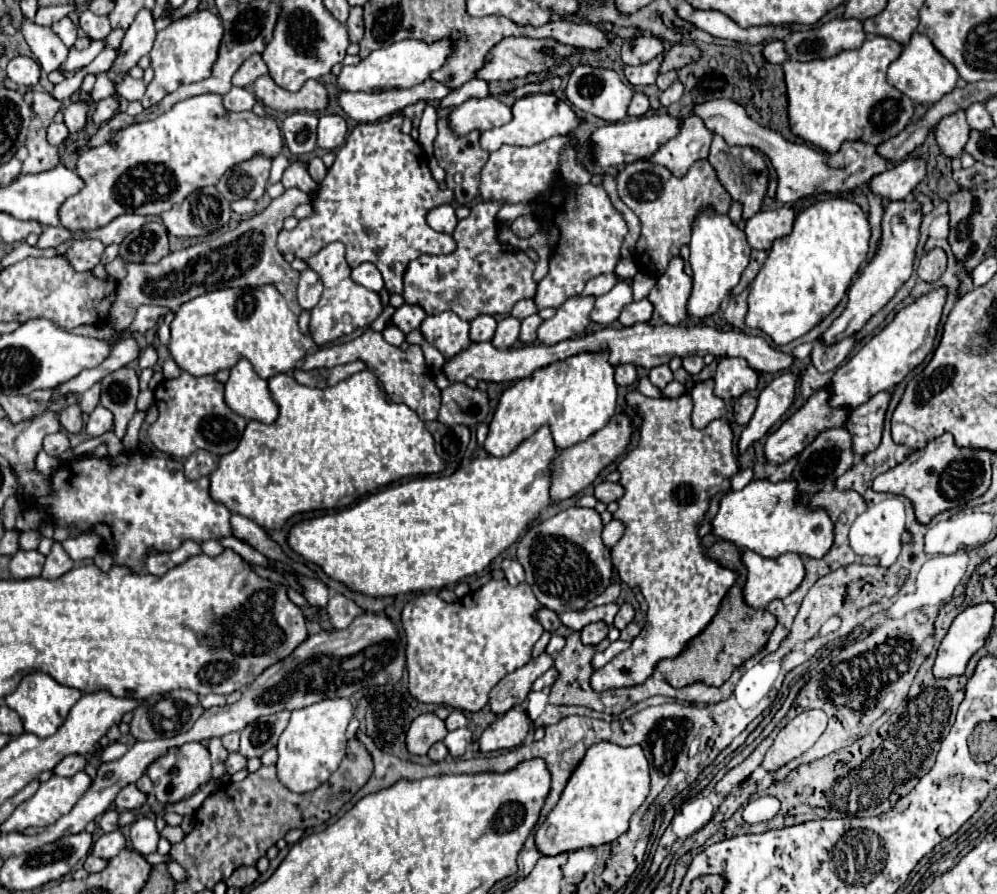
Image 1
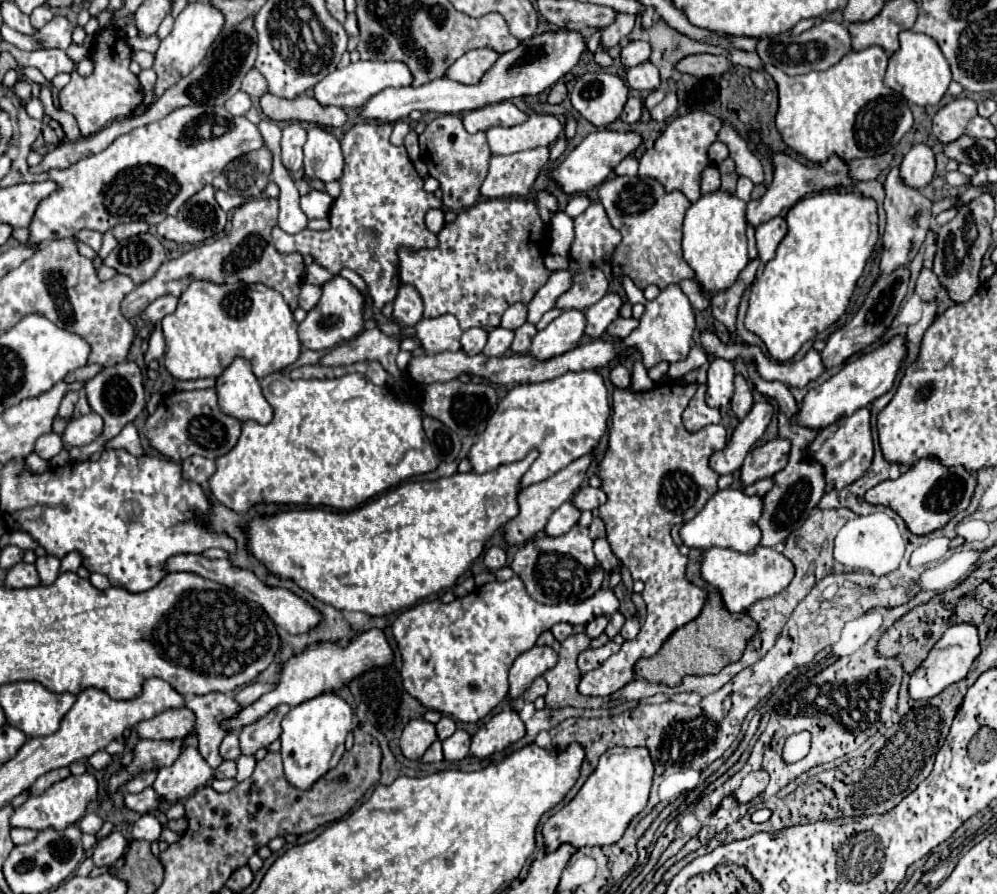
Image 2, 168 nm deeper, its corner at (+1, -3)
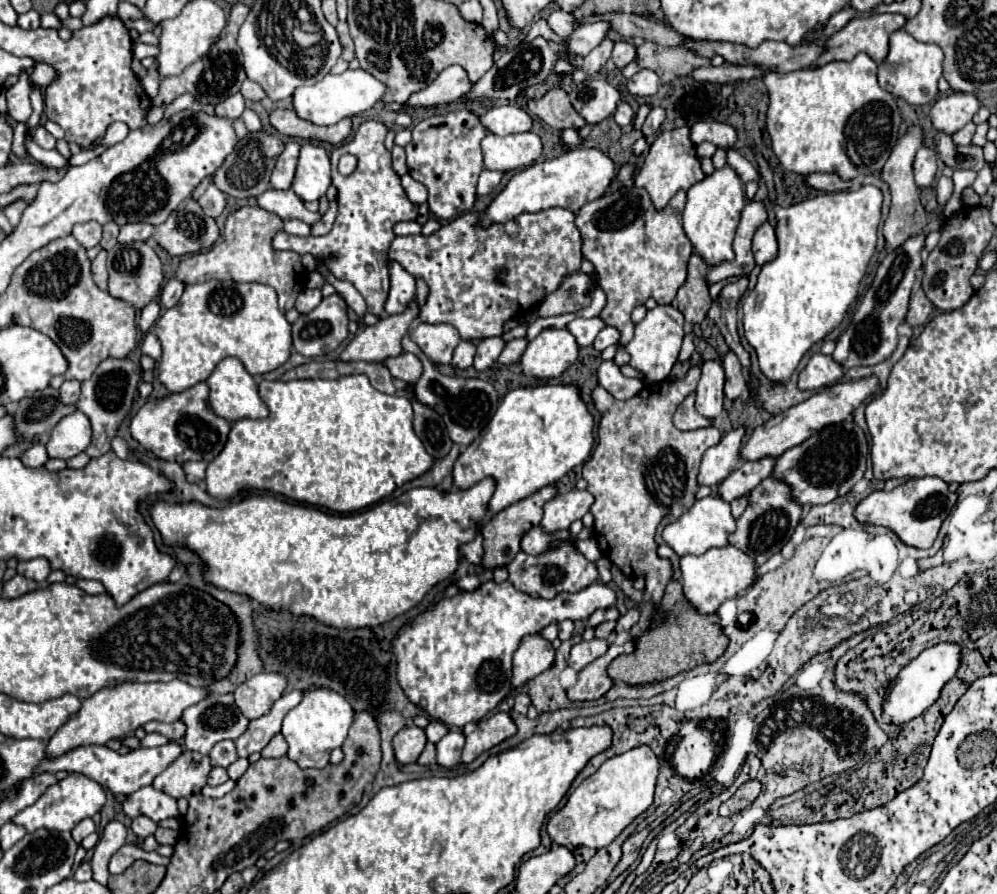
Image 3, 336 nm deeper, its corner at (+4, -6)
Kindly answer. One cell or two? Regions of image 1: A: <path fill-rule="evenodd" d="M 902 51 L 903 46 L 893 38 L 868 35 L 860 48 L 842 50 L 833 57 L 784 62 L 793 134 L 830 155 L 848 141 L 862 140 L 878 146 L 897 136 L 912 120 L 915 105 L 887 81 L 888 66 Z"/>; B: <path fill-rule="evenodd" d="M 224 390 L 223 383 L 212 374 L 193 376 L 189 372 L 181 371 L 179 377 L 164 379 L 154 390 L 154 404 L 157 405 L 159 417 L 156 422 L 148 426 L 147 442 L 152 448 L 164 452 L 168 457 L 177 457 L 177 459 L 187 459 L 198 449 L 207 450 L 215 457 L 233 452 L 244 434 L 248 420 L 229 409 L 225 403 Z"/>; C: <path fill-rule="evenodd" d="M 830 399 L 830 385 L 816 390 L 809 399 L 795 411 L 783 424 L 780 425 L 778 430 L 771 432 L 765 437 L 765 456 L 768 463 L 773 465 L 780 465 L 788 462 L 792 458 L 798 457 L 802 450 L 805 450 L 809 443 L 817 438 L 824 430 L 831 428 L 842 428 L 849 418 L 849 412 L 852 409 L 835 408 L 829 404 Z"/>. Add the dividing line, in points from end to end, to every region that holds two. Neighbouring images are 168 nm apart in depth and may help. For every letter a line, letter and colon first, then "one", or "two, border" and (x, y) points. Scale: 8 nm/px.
A: one
B: one
C: one

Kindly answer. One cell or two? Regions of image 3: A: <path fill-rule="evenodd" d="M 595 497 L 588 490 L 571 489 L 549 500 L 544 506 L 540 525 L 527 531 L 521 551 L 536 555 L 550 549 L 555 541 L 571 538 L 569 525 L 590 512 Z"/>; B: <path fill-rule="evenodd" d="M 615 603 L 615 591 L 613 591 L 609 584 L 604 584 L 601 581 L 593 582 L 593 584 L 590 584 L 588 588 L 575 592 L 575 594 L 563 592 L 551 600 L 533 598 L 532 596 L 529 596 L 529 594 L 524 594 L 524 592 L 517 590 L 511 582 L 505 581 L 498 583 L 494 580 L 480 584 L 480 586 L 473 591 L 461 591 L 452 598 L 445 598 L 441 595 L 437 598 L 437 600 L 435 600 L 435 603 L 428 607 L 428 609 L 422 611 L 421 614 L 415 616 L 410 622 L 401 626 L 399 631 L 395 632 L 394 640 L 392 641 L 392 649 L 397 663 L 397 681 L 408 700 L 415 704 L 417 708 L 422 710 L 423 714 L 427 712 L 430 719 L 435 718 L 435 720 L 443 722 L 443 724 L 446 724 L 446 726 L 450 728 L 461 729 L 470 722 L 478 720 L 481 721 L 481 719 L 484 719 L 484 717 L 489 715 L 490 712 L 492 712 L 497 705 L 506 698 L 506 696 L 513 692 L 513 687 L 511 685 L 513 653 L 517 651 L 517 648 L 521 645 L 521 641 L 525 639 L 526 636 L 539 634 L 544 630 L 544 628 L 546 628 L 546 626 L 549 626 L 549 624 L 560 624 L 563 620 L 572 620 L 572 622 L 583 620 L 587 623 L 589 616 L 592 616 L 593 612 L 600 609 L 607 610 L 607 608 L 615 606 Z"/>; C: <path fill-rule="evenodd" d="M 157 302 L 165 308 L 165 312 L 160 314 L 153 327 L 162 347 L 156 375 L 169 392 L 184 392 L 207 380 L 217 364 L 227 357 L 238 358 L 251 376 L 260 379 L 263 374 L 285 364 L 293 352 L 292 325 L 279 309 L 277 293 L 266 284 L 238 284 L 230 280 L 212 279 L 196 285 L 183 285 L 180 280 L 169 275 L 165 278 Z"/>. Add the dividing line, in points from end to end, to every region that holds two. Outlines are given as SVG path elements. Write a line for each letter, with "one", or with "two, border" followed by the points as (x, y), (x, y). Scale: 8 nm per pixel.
A: two, border (539, 525), (546, 531), (554, 531), (561, 528), (568, 529)
B: one
C: two, border (185, 285), (178, 301), (165, 309)

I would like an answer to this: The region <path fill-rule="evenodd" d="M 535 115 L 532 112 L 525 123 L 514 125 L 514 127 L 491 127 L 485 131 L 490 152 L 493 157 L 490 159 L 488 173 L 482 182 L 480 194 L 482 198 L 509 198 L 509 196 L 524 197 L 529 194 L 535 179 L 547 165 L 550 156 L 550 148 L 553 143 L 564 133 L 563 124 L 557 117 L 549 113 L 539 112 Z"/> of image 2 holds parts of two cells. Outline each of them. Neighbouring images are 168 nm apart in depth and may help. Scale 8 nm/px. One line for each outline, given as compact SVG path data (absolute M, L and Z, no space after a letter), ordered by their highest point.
M532 112L525 123L514 127L491 127L485 131L492 155L513 155L549 147L564 133L563 124L549 113Z
M537 147L513 155L494 155L480 188L482 198L527 196L549 156L549 147Z

